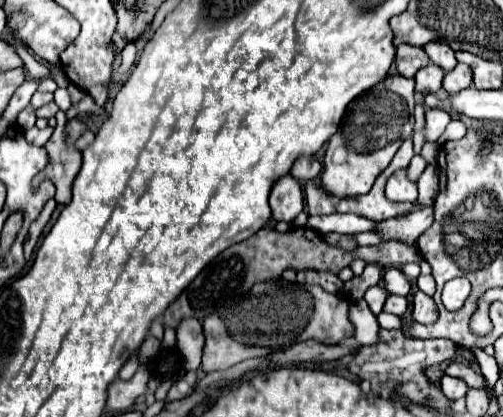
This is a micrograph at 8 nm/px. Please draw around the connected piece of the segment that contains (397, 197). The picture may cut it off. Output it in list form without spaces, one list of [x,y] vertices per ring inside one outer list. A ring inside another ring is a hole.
[[[399,169],[389,177],[385,195],[391,201],[411,201],[413,203],[417,201],[417,183],[409,181],[407,169]]]

